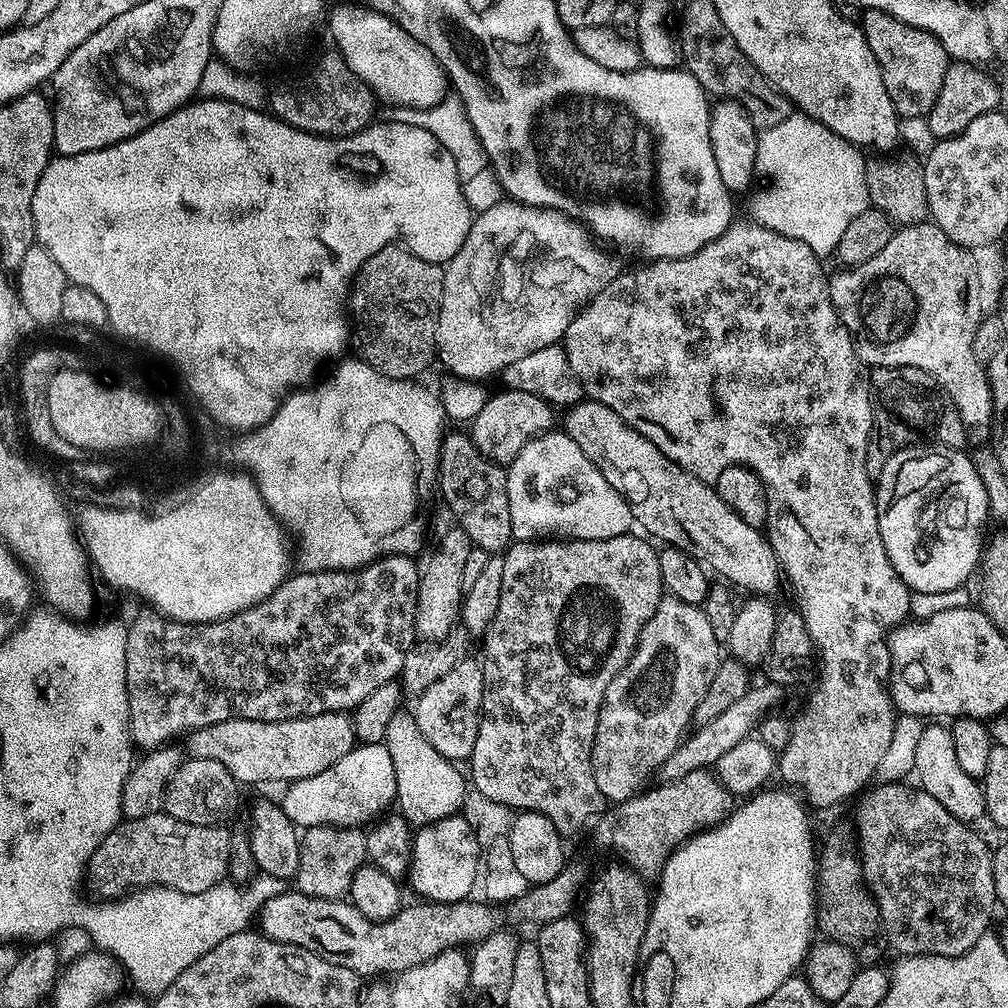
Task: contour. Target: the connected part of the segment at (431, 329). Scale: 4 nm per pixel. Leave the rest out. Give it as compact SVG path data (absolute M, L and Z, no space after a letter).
M399 243L389 244L370 257L352 282L346 308L350 313L350 340L356 344L355 355L378 370L380 376L395 380L416 380L437 359L436 323L444 285L444 268L426 262Z

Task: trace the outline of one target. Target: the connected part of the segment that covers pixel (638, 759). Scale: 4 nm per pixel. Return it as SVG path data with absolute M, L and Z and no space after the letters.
M669 595L661 599L658 610L654 610L641 631L627 666L610 682L598 714L592 769L594 782L598 782L598 790L602 790L605 801L623 802L631 796L639 796L649 787L648 779L663 769L676 747L685 739L688 723L691 725L695 721L699 703L706 698L710 682L714 682L714 673L722 659L720 648L722 652L721 641L714 638L714 630L710 630L710 622L706 622L703 607Z

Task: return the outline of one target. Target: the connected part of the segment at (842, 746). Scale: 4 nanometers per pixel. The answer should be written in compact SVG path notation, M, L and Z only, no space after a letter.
M733 222L729 224L728 229L717 240L710 242L706 246L702 246L702 250L698 250L686 258L656 260L640 266L637 272L624 272L621 276L620 273L613 275L611 282L587 306L581 308L576 313L574 322L570 322L570 326L566 330L562 341L566 358L569 360L570 370L576 376L578 382L581 383L583 395L587 399L602 402L602 406L610 406L610 410L614 410L614 414L618 414L618 418L622 418L622 422L626 422L634 430L638 430L638 434L642 434L642 438L650 438L650 442L654 442L654 446L658 446L658 450L662 450L662 454L666 454L666 458L670 458L670 462L682 466L682 470L694 474L694 478L698 478L710 485L715 485L718 474L722 474L722 470L726 470L735 464L743 464L745 468L750 468L756 472L758 478L762 478L764 489L768 491L766 539L774 550L776 561L780 563L783 579L786 581L786 584L792 587L792 592L796 595L797 605L795 604L795 607L800 613L801 620L804 621L804 631L808 633L808 639L812 641L815 655L817 657L820 655L820 677L817 678L816 685L813 686L812 693L809 694L808 701L804 704L804 712L798 713L796 720L794 716L794 719L791 721L790 742L778 753L778 776L781 776L788 783L785 785L798 789L810 804L812 802L813 805L811 804L811 807L813 809L815 809L814 807L832 808L835 804L840 804L843 800L850 799L855 792L862 791L867 786L868 779L875 774L876 767L883 762L884 755L892 748L892 739L896 736L896 716L898 717L898 709L892 701L892 693L890 691L892 652L888 649L888 639L892 636L894 630L899 629L909 619L907 617L908 611L911 610L912 599L914 599L913 593L904 585L902 578L894 570L894 566L890 566L890 558L886 554L886 546L882 546L882 530L878 530L878 510L876 509L874 480L866 470L866 446L872 433L872 385L870 383L870 376L860 357L856 355L856 346L852 343L852 335L849 334L848 327L842 323L840 315L836 313L836 307L828 289L830 280L827 275L824 277L824 268L820 264L823 264L821 257L816 256L814 250L810 250L810 246L806 246L794 238L786 238L786 234L778 234L774 230L764 228L761 224L755 222L749 222L749 224Z

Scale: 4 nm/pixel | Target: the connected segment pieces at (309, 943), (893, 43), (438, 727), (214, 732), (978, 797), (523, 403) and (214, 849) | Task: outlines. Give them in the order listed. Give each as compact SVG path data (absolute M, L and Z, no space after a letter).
M285 890L260 909L258 928L269 940L318 954L326 958L326 962L334 962L334 966L346 966L346 970L361 978L376 978L379 972L399 974L422 962L430 962L430 958L447 948L468 946L464 945L468 943L472 946L487 939L498 928L496 910L477 900L469 898L456 904L415 902L409 908L408 905L401 907L394 918L371 920L366 914L358 914L347 899L327 900Z
M873 8L867 9L859 17L858 23L864 32L865 42L870 50L874 50L874 58L878 58L882 82L886 82L886 94L890 94L890 102L894 102L896 115L901 118L927 117L938 98L938 90L942 90L942 82L950 63L942 42L938 42L938 38L926 30L906 26L906 22Z
M479 659L459 660L452 670L442 674L438 682L426 686L424 693L415 697L414 715L423 737L446 759L453 762L467 761L474 750L480 725L480 707L484 693L484 669Z
M327 712L282 722L227 720L187 733L186 752L194 760L222 762L237 784L280 784L314 778L355 748L356 726L347 712Z
M932 722L928 729L916 740L916 749L912 752L912 764L916 767L916 776L919 787L924 789L930 798L938 798L942 806L963 822L976 822L979 816L985 815L984 811L984 790L983 787L962 770L962 765L958 762L958 753L954 751L954 738L943 723Z
M501 390L497 396L492 396L488 401L481 403L476 410L476 417L470 421L470 435L474 446L487 460L507 466L513 458L520 453L522 446L536 436L553 431L552 413L554 408L542 398L534 394L523 393L522 390Z
M163 810L146 818L125 819L116 825L89 858L86 884L100 898L120 898L133 890L147 888L202 894L202 890L210 890L228 876L230 836L227 827L178 822L178 818Z

